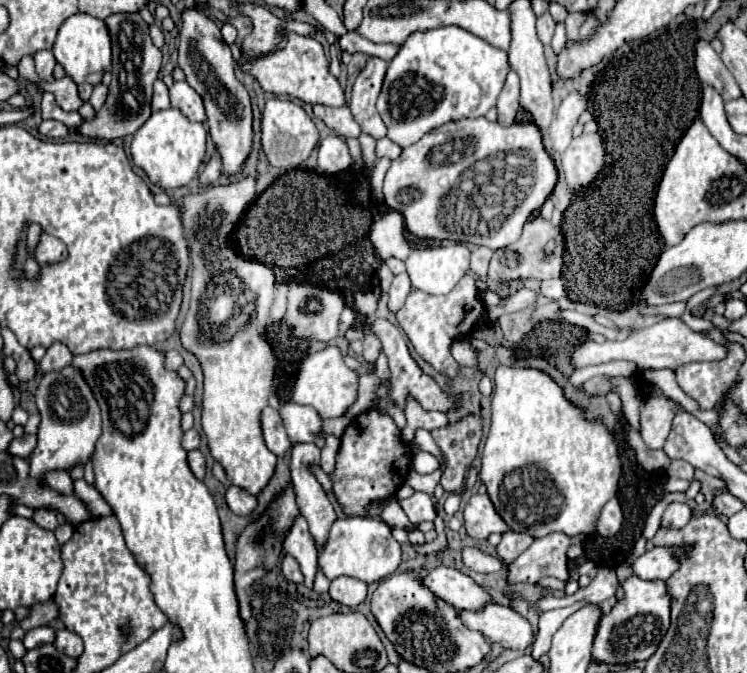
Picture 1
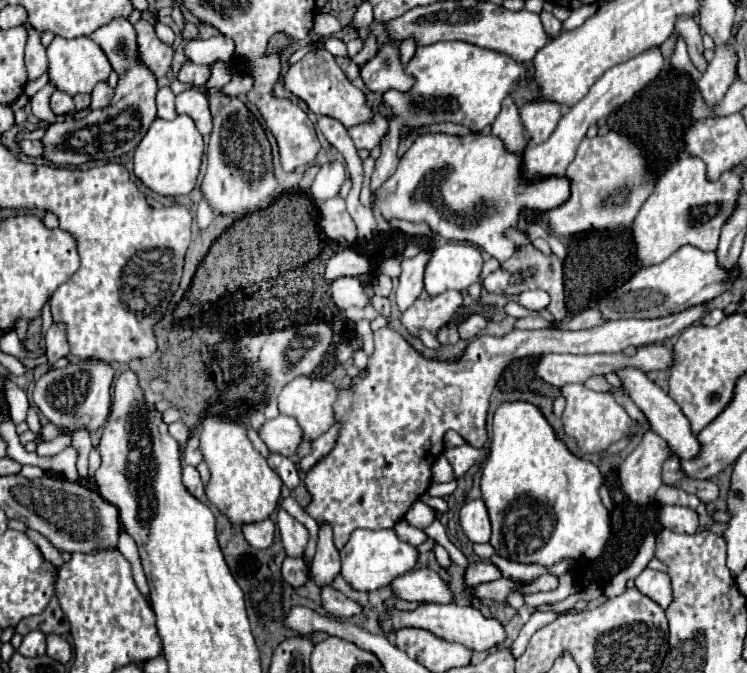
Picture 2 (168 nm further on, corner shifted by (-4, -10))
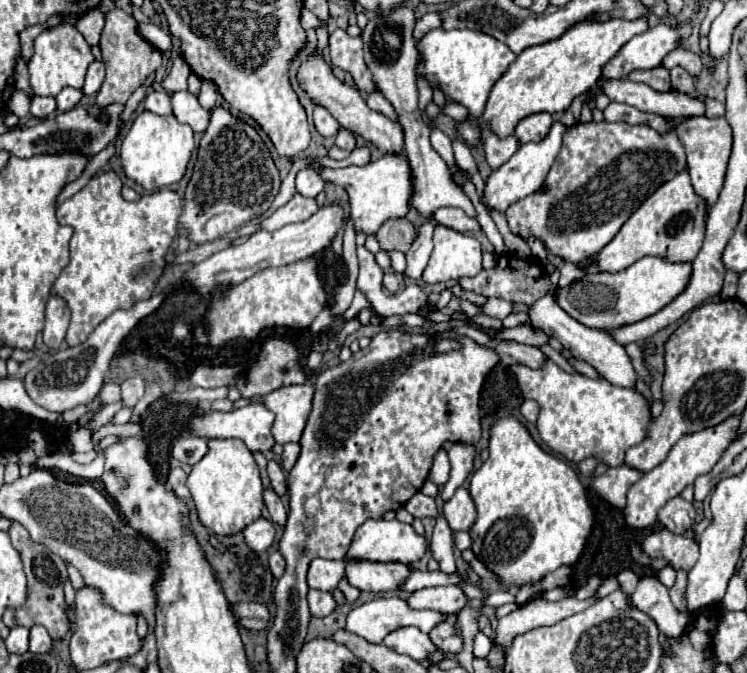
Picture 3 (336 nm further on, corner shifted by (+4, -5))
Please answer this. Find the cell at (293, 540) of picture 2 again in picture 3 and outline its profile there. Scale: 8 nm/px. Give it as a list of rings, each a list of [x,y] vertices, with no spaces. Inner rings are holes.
[[[263,487],[263,501],[265,501],[265,507],[267,507],[269,515],[271,515],[271,521],[275,521],[275,523],[279,523],[279,525],[285,525],[287,513],[285,513],[285,507],[283,507],[279,495],[275,495],[273,489]]]

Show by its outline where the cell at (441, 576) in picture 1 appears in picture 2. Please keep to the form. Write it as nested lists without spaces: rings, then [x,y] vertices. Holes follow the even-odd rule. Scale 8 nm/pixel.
[[[429,568],[411,570],[391,582],[391,588],[399,594],[399,598],[419,604],[453,604],[455,594],[449,584]]]

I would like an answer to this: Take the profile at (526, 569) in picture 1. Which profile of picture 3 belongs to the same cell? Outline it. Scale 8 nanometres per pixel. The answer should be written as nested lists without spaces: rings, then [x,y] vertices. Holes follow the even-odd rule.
[[[447,585],[447,587],[419,589],[411,593],[405,601],[411,609],[433,609],[441,613],[459,613],[465,607],[467,597],[457,585]]]

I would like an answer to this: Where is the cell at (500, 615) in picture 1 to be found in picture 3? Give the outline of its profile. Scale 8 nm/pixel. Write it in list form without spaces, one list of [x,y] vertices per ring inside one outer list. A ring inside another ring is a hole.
[[[389,597],[389,599],[373,599],[369,603],[363,603],[359,607],[355,607],[349,615],[347,615],[347,625],[345,631],[355,633],[363,639],[367,639],[369,643],[381,643],[385,639],[385,635],[389,635],[391,631],[399,629],[399,627],[407,627],[407,625],[415,625],[419,627],[423,633],[429,633],[437,623],[441,623],[445,619],[443,613],[439,611],[415,611],[411,607],[407,607],[405,599],[401,597]]]

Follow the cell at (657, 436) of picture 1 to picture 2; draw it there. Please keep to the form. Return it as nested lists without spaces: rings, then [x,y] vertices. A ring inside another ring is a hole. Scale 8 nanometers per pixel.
[[[617,388],[617,390],[613,392],[613,396],[615,396],[615,400],[627,410],[627,414],[629,414],[637,424],[641,424],[641,426],[645,428],[641,442],[635,446],[635,450],[625,458],[625,462],[623,462],[621,468],[619,468],[619,480],[621,480],[623,492],[629,496],[631,502],[635,502],[635,504],[647,504],[647,502],[655,500],[655,492],[657,492],[657,488],[663,484],[663,482],[661,482],[661,466],[663,466],[663,462],[669,458],[669,446],[667,446],[667,442],[649,426],[649,420],[645,418],[645,414],[643,414],[631,400],[625,402],[623,388]]]

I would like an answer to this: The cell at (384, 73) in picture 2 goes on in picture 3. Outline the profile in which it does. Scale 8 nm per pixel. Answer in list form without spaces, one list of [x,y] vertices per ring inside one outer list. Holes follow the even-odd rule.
[[[401,5],[369,19],[367,27],[361,33],[361,39],[365,43],[365,63],[371,69],[379,91],[393,103],[397,121],[405,131],[405,155],[411,167],[411,207],[425,217],[425,223],[421,225],[417,239],[407,251],[405,275],[409,275],[411,279],[419,279],[433,251],[433,241],[431,241],[435,229],[433,213],[441,207],[461,207],[469,217],[477,217],[477,213],[473,203],[461,191],[461,187],[453,181],[453,175],[445,165],[445,161],[437,155],[437,151],[429,143],[429,123],[423,119],[425,115],[417,107],[415,59],[419,51],[417,51],[417,41],[413,39],[413,29],[415,29],[415,13],[411,7]]]

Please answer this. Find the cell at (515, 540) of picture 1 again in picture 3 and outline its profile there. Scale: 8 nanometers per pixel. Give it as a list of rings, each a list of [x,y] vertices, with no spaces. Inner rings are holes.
[[[413,571],[405,583],[399,585],[399,591],[403,593],[413,593],[417,589],[423,589],[423,587],[435,587],[435,585],[457,585],[461,581],[459,573],[453,573],[453,575],[447,575],[443,571]]]

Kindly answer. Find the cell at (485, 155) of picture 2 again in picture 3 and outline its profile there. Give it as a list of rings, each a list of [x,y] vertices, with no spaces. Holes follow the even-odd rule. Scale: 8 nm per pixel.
[[[385,155],[375,163],[367,163],[363,167],[343,167],[343,169],[329,169],[329,167],[319,167],[311,165],[323,181],[329,181],[333,185],[345,187],[349,193],[349,215],[353,219],[355,233],[365,233],[373,235],[383,221],[395,219],[395,217],[405,217],[409,211],[409,199],[411,199],[411,169],[407,167],[407,157],[405,155]]]

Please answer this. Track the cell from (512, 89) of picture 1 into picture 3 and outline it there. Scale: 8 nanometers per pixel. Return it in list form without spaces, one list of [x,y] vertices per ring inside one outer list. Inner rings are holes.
[[[485,129],[483,131],[483,149],[485,149],[485,155],[487,155],[489,167],[499,169],[519,149],[519,141],[515,139],[515,135],[509,135],[507,139],[499,139],[489,129]]]

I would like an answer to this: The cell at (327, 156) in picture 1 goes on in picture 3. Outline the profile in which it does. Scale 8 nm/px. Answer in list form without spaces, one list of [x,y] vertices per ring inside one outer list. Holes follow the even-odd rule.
[[[301,169],[295,177],[295,187],[303,197],[317,197],[323,191],[325,181],[315,175],[313,169]]]

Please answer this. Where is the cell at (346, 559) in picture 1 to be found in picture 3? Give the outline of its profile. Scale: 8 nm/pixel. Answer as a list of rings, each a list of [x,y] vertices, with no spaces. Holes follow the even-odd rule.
[[[397,519],[385,521],[367,521],[359,527],[355,533],[355,539],[351,543],[351,551],[345,559],[369,559],[369,561],[397,561],[397,563],[415,563],[419,561],[427,551],[427,539],[423,535],[417,535],[413,525],[401,523]]]

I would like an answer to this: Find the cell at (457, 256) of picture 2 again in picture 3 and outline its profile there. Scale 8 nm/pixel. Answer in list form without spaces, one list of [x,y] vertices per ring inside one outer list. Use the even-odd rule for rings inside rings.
[[[445,225],[435,227],[433,253],[423,271],[423,281],[433,285],[477,275],[481,267],[481,243]]]

